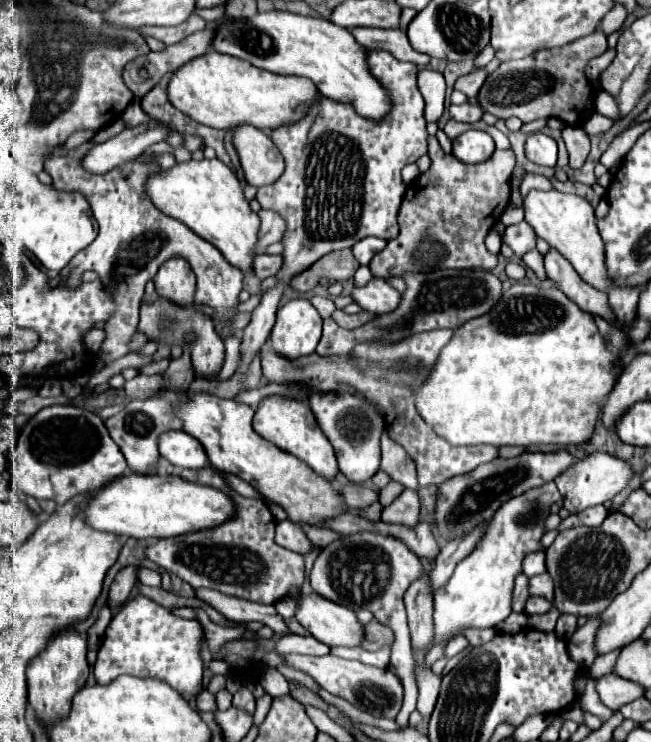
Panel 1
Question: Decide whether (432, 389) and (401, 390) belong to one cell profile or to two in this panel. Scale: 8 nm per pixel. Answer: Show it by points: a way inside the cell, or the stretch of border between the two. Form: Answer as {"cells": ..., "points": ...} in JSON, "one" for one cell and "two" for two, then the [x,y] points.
{"cells":"two","points":[[437,362],[432,372],[429,372],[429,377],[423,380],[421,387],[418,387],[413,392],[416,409],[420,417],[422,417]]}

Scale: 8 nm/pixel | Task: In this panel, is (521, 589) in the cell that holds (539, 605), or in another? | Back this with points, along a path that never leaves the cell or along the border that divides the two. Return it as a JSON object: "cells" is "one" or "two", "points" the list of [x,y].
{"cells":"two","points":[[525,613],[524,607],[526,601],[528,600],[528,597],[531,596]]}

